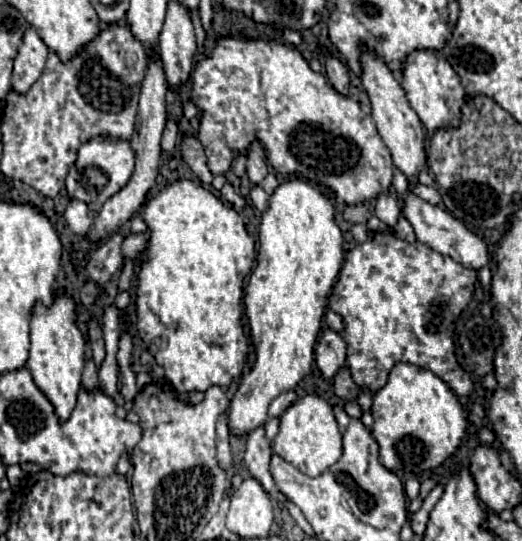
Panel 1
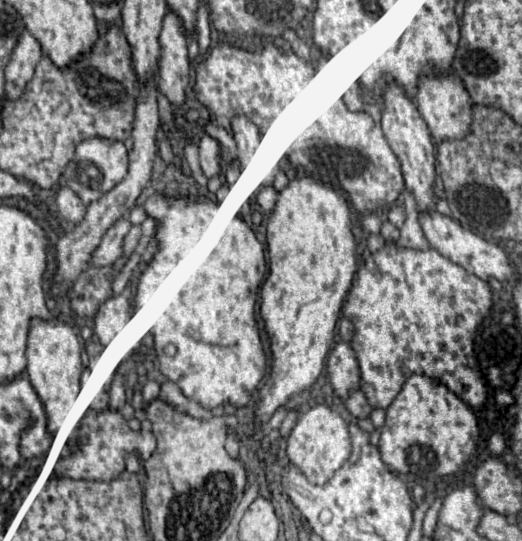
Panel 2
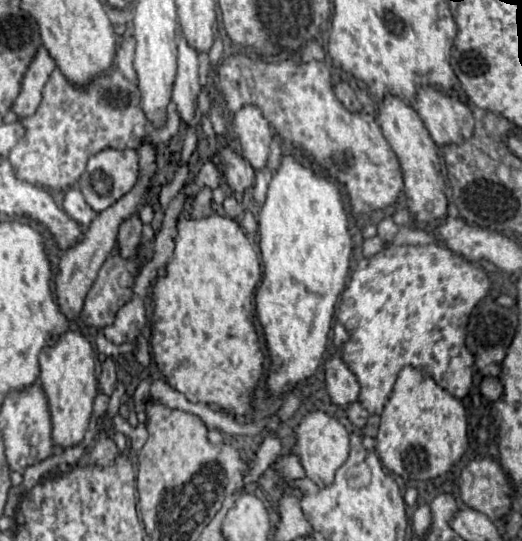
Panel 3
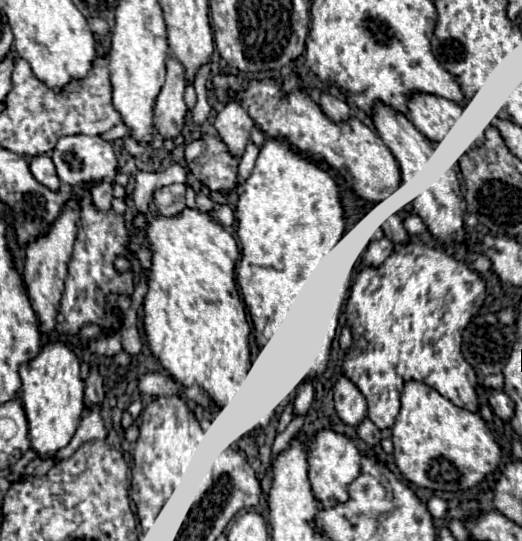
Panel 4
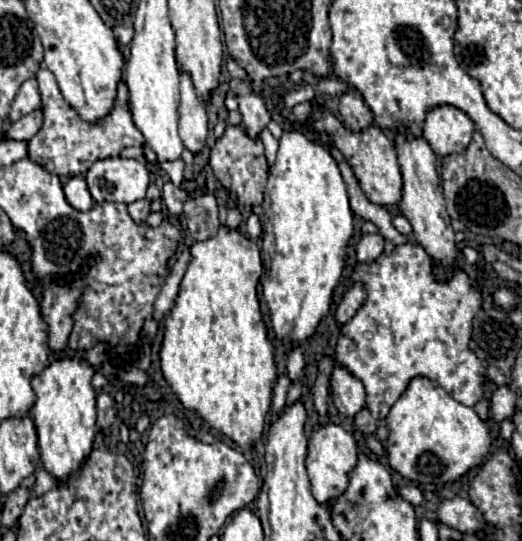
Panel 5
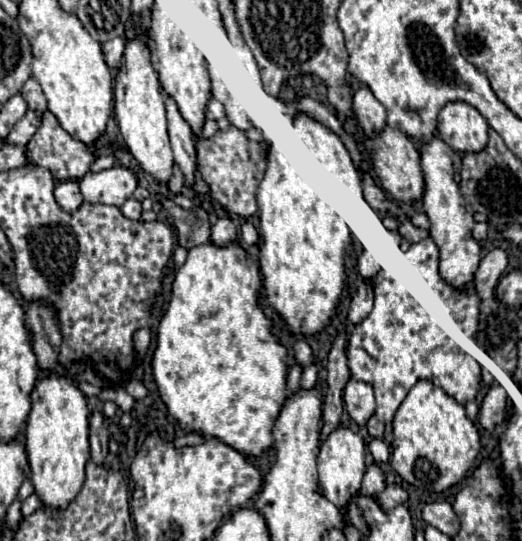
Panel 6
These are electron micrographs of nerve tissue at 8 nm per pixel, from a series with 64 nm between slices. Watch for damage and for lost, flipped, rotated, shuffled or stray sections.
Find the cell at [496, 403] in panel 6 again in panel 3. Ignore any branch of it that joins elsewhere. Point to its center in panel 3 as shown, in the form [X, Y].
[492, 390]

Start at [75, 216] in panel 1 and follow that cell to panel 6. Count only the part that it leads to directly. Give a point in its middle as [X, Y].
[67, 194]

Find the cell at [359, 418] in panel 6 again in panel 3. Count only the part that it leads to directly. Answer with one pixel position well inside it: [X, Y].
[344, 390]

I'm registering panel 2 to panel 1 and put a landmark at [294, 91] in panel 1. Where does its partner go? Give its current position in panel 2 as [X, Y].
[283, 83]

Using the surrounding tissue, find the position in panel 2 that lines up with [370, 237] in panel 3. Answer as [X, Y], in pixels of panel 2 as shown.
[376, 236]

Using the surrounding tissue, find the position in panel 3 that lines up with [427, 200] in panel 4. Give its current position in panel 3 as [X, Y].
[416, 200]

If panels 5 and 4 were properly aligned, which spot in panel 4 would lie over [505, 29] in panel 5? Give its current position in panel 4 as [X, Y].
[482, 23]

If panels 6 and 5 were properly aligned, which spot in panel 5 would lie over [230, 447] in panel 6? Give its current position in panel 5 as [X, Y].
[233, 449]

